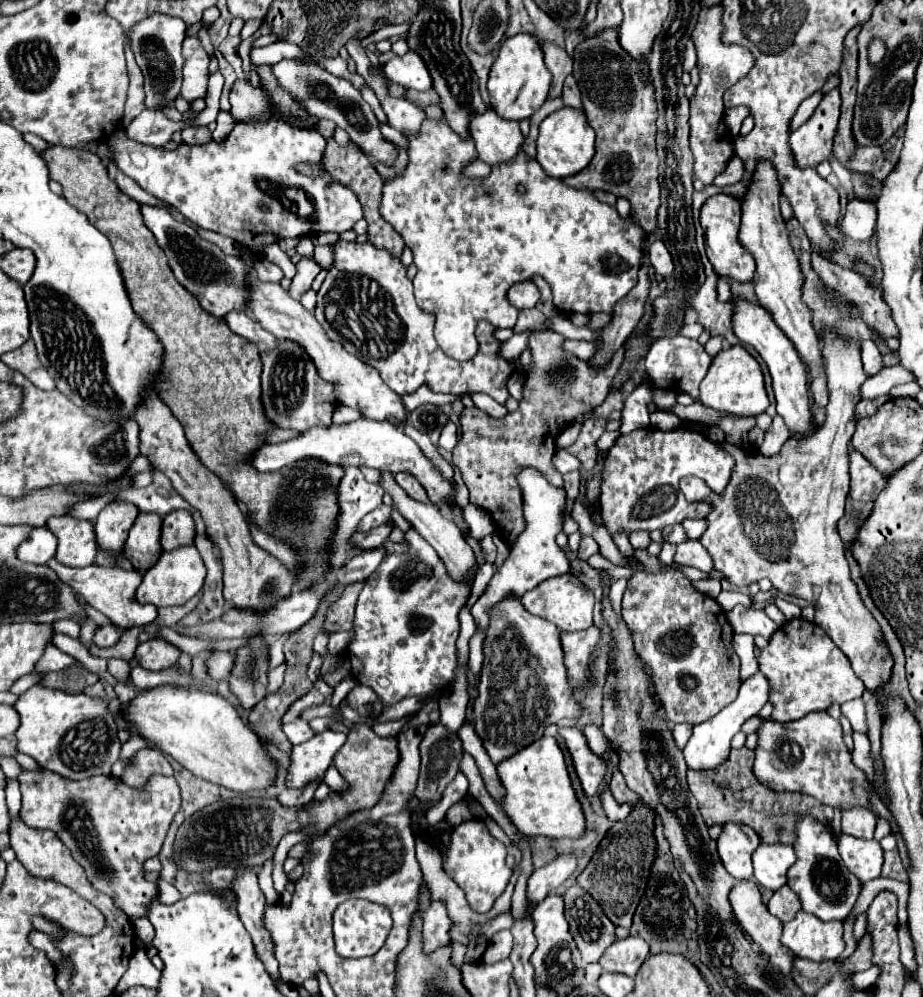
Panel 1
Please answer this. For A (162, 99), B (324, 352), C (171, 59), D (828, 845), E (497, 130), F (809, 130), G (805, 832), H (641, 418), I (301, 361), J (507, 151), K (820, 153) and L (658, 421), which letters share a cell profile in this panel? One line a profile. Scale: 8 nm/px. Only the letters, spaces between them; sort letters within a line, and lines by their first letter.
A C
B
D G
E J
F K
H
I
L

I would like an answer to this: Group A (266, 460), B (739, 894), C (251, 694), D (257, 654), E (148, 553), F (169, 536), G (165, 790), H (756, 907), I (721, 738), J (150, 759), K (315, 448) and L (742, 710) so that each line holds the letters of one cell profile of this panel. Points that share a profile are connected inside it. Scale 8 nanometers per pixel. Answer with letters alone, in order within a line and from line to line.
A K
B H
C D
E
F
G
I L
J

